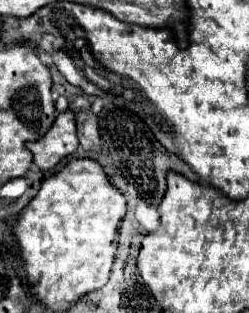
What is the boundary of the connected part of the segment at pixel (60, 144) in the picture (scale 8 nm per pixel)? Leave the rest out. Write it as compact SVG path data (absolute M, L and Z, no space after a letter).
M71 110L61 112L49 132L37 142L29 142L27 148L33 154L33 162L43 172L53 170L65 156L71 156L79 148L75 114Z

